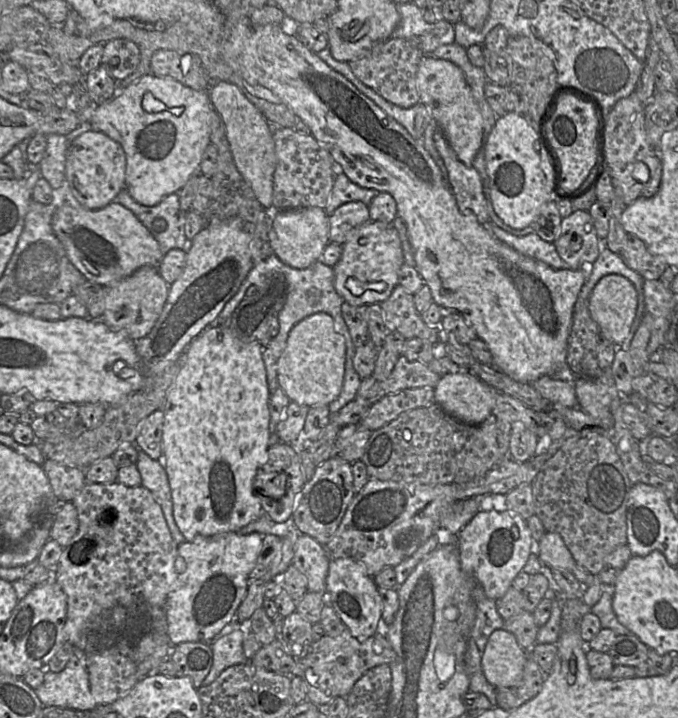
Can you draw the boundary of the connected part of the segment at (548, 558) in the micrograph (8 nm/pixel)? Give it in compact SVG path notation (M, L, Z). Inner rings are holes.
M546 531L540 541L535 543L535 549L542 565L550 569L564 569L572 572L577 565L558 533Z

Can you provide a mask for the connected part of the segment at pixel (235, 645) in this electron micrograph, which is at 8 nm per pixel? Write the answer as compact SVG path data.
M235 617L235 620L232 623L227 625L217 637L208 643L212 650L212 666L209 673L203 680L202 684L204 686L212 683L226 668L238 664L244 664L248 661L248 659L244 656L242 647L245 628L248 628L248 626L241 626L238 622L236 622Z

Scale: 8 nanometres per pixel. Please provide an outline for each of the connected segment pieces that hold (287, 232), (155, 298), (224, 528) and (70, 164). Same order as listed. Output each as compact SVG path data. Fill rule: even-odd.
M306 207L275 211L269 231L269 242L274 254L286 265L304 269L319 260L330 242L329 215L323 208Z
M142 266L131 275L104 286L105 310L102 320L110 328L124 332L131 340L145 337L153 328L166 303L169 285L161 277L158 268Z
M227 325L208 326L189 347L183 352L184 360L180 371L172 384L164 401L162 411L164 415L162 445L163 462L168 477L173 502L173 517L177 527L182 533L185 541L191 542L196 535L212 537L228 532L238 532L241 528L256 521L264 509L260 500L254 495L253 481L259 466L267 461L267 450L269 448L269 398L270 392L267 385L267 376L262 351L264 347L258 342L244 343L235 337Z
M83 128L69 139L65 178L71 197L82 207L95 210L100 209L114 201L117 194L125 189L126 155L122 146L101 131Z

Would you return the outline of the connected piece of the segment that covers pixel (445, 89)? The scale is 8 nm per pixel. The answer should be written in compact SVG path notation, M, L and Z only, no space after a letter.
M424 55L417 71L417 89L420 103L431 112L458 159L473 166L483 142L483 117L462 69L451 61Z

